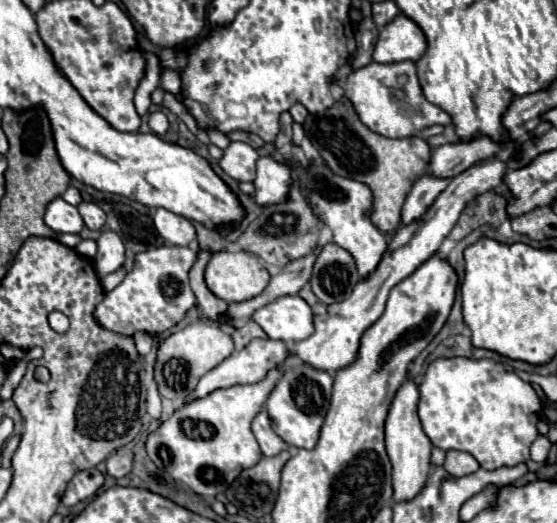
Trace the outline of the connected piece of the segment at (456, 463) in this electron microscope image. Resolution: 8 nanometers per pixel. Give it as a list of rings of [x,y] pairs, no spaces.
[[[448,450],[446,452],[446,462],[444,462],[444,468],[448,470],[450,476],[468,476],[468,474],[474,474],[480,464],[474,460],[472,454],[468,452],[462,452],[462,450]]]

